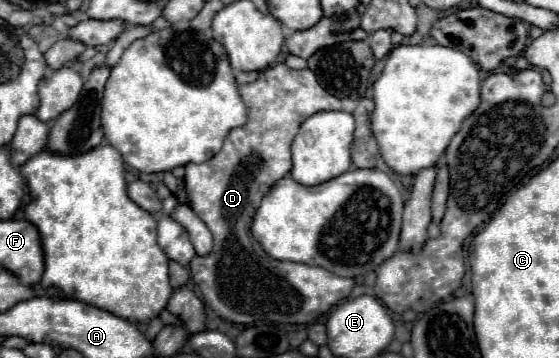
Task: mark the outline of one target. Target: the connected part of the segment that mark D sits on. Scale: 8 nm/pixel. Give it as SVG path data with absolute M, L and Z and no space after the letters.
M285 63L261 71L255 83L239 85L239 93L243 103L247 105L247 117L249 117L247 125L233 129L227 135L223 149L217 155L213 155L209 161L185 165L185 191L187 191L189 205L199 215L199 219L205 225L209 225L209 231L213 233L211 253L203 257L197 255L195 259L191 259L191 275L193 281L199 285L199 289L203 291L205 303L219 317L225 317L231 323L243 323L243 325L253 325L257 321L289 323L289 325L313 323L323 313L327 313L333 305L337 305L341 299L349 297L355 281L337 277L321 267L273 259L251 235L251 223L257 207L261 205L263 195L273 185L273 179L281 179L285 173L291 171L291 141L295 139L299 125L307 117L315 115L317 111L341 109L341 101L317 83L317 77L311 69L297 71L297 69L289 69Z

